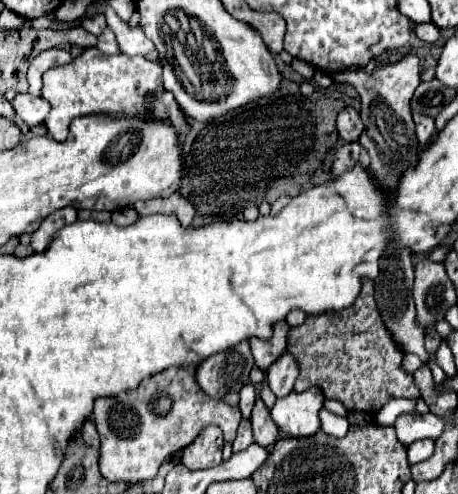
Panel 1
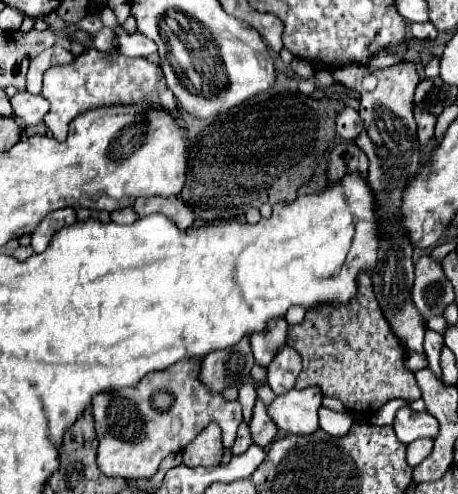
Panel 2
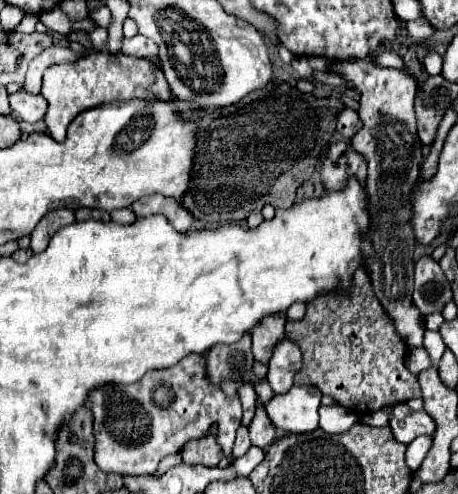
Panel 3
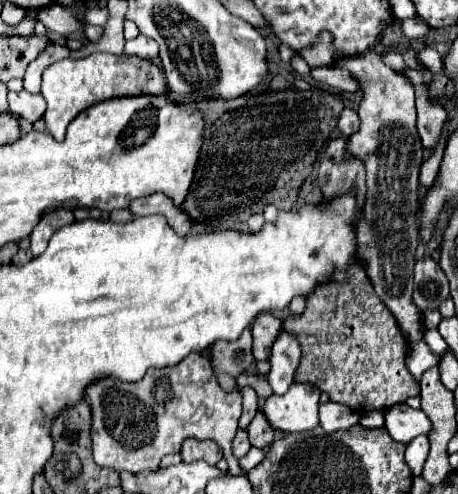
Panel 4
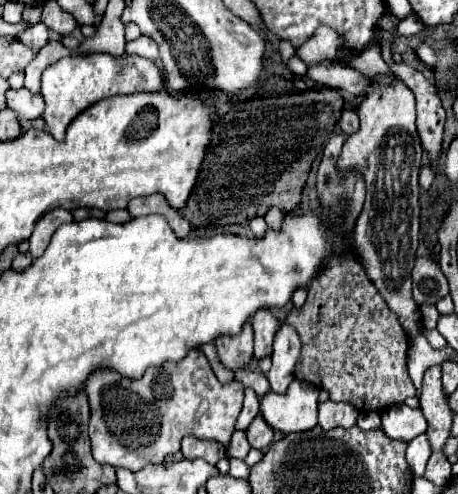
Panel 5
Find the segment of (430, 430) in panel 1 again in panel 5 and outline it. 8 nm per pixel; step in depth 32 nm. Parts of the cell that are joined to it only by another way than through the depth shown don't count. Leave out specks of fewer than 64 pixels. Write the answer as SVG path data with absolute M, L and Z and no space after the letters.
M394 404L380 412L380 430L392 440L410 442L426 432L426 420L420 410L412 410L406 404Z

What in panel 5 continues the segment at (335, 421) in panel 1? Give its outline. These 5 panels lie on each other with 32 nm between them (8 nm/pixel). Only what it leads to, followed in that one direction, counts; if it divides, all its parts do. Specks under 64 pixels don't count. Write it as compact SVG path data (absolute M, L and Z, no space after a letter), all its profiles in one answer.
M322 402L318 406L318 426L322 430L332 430L336 426L342 428L350 428L356 424L356 408L352 408L352 404L342 404L342 402Z

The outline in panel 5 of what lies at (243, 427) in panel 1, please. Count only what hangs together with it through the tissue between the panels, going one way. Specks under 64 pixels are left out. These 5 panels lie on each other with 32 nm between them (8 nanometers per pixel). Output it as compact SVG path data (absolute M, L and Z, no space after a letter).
M236 430L232 434L230 444L228 444L228 456L230 458L244 458L248 454L248 450L250 450L250 444L246 440L246 434L240 432L240 430Z

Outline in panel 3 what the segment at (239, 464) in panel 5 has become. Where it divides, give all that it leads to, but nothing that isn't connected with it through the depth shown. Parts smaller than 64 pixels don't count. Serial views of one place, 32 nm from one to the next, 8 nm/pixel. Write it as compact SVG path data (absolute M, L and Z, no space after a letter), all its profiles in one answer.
M186 356L180 360L180 364L164 370L150 370L146 376L130 386L120 384L106 384L100 388L94 388L90 392L92 402L92 414L94 414L94 460L104 472L116 472L116 474L154 474L158 470L160 460L166 454L180 452L180 448L192 440L192 438L204 438L210 434L210 428L218 426L218 442L224 450L224 456L232 464L232 446L236 438L236 430L240 426L242 418L242 404L238 394L226 396L220 388L216 388L208 380L206 370L206 358L204 356Z

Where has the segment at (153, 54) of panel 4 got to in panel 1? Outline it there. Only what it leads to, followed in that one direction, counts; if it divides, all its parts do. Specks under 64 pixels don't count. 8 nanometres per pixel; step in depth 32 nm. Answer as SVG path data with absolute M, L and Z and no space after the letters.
M110 6L104 8L104 18L106 18L106 24L110 22L110 28L116 34L116 40L120 44L122 54L126 54L126 56L148 56L154 50L152 40L146 38L142 28L140 26L130 28L126 22L122 22L116 16L116 12Z

